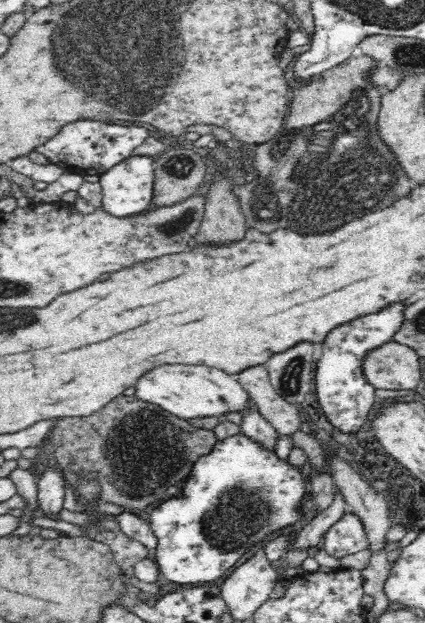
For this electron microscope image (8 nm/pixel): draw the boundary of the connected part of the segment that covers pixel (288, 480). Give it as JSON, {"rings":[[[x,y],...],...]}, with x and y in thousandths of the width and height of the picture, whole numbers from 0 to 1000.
{"rings":[[[567,693],[532,701],[529,705],[511,705],[504,719],[492,727],[466,735],[464,742],[456,743],[454,756],[445,766],[447,767],[424,782],[421,799],[393,803],[353,822],[353,844],[372,865],[365,892],[374,917],[381,925],[388,925],[391,933],[419,937],[421,944],[475,941],[473,937],[504,934],[508,928],[532,925],[532,921],[541,918],[541,912],[546,912],[546,909],[565,899],[565,894],[593,876],[621,868],[621,865],[645,852],[656,854],[673,846],[685,846],[685,843],[694,841],[711,830],[704,811],[713,798],[720,796],[722,774],[711,766],[708,751],[689,748],[678,738],[668,740],[668,737],[659,737],[656,727],[640,727],[612,717],[607,711],[598,711],[593,705],[576,701]]]}

